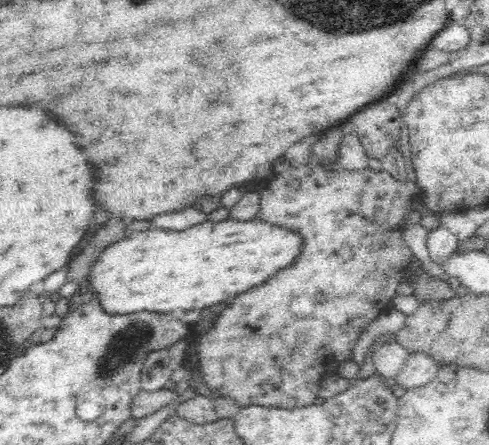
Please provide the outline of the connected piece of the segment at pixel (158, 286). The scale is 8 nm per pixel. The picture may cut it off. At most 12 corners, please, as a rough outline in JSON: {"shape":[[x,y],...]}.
{"shape":[[258,220],[149,228],[85,276],[110,314],[202,310],[302,250]]}

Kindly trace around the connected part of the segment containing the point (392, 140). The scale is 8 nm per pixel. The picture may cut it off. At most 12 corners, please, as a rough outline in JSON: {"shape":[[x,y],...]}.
{"shape":[[389,98],[354,113],[366,156],[379,161],[400,141],[403,115]]}

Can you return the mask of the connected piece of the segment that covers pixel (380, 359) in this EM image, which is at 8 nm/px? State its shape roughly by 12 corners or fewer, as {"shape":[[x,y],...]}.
{"shape":[[389,338],[372,350],[376,373],[395,378],[410,356]]}

